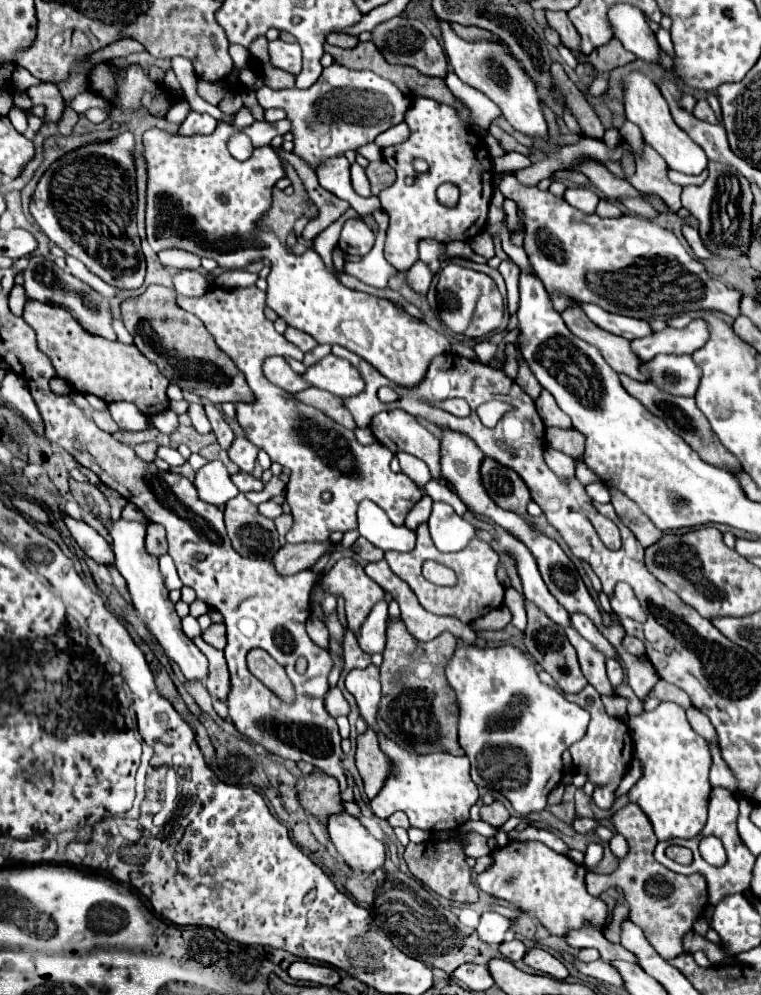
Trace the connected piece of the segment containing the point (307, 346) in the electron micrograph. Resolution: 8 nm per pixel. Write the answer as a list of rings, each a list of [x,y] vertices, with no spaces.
[[[288,328],[284,336],[286,336],[288,342],[292,342],[294,346],[298,346],[304,354],[310,352],[312,348],[316,348],[316,344],[318,344],[314,338],[308,338],[308,334],[300,334],[300,330],[292,330],[292,328]]]

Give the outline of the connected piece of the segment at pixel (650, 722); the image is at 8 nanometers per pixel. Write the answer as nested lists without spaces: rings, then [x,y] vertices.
[[[662,702],[656,710],[642,710],[638,716],[628,716],[628,726],[630,734],[634,740],[634,756],[642,762],[644,766],[644,776],[634,784],[634,788],[628,792],[630,800],[640,804],[640,808],[646,812],[650,818],[654,832],[658,840],[672,840],[672,838],[694,838],[700,834],[706,822],[706,812],[708,812],[708,798],[710,798],[710,782],[708,782],[708,772],[710,772],[710,750],[708,744],[702,736],[698,736],[690,722],[686,720],[684,708],[680,708],[674,702]]]

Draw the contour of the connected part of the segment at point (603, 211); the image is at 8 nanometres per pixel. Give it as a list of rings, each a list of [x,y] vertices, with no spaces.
[[[600,200],[598,208],[596,208],[596,214],[598,216],[606,216],[606,218],[618,218],[618,216],[622,216],[620,208],[614,202],[610,202],[610,200]]]

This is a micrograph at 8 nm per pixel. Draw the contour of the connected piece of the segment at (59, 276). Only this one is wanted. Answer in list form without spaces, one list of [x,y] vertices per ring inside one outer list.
[[[42,256],[28,258],[28,266],[24,270],[24,288],[28,290],[30,300],[38,300],[38,302],[44,302],[44,304],[50,302],[52,306],[62,306],[68,312],[72,312],[76,322],[86,332],[90,332],[94,336],[108,338],[108,340],[116,340],[116,332],[112,328],[110,304],[104,300],[104,296],[100,296],[94,288],[90,288],[86,282],[78,280],[76,276],[68,274],[66,270],[60,270],[52,260],[46,260]]]

